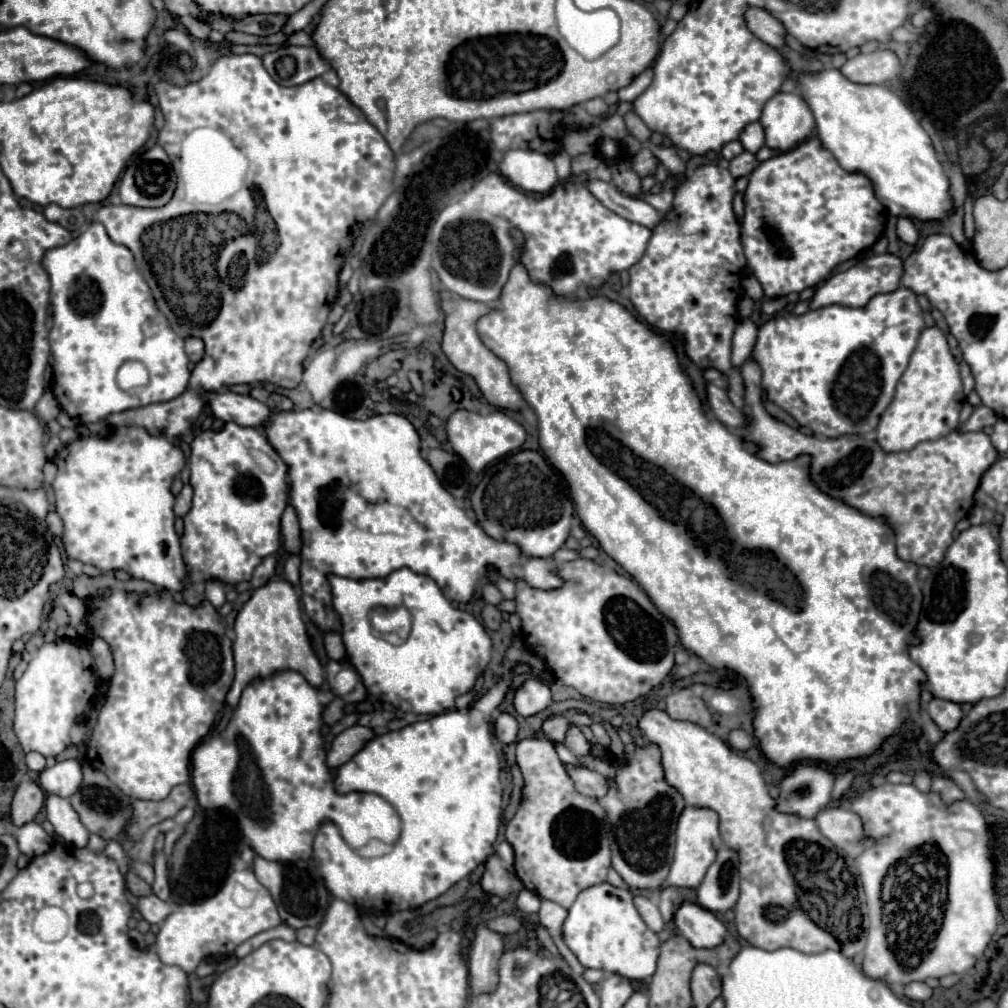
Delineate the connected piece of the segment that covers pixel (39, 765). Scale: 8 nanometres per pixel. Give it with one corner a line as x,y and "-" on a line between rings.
28,752
28,754
26,754
26,764
28,764
30,770
40,772
40,770
44,770
44,766
46,766
46,758
44,758
40,752

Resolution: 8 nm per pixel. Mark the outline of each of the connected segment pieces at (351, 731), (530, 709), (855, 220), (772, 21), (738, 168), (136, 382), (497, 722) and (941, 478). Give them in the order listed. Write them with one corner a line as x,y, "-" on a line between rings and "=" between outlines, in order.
366,726
346,728
344,732
340,732
332,740
332,746
330,746
328,754
326,754
326,766
336,770
344,762
348,762
348,758
352,758
352,754
362,750
362,746
372,738
374,738
374,732
370,728
366,728
=
532,678
532,680
526,680
518,690
516,690
516,696
514,696
514,708
520,716
534,716
538,712
542,712
544,708
548,708
552,702
552,696
550,696
550,688
548,684
=
810,138
794,150
782,152
758,164
758,168
750,174
750,182
744,192
744,204
744,256
748,260
750,274
756,276
756,280
762,284
766,298
788,296
824,282
834,268
874,246
874,242
884,232
886,220
886,210
876,200
872,182
864,174
852,174
840,168
832,152
824,150
818,138
=
752,6
752,8
748,8
748,10
744,12
744,20
746,20
748,30
750,30
756,38
760,38
762,42
766,42
766,44
770,44
770,46
774,46
774,48
784,46
786,30
784,30
784,26
782,26
772,14
768,14
766,10
=
742,152
742,154
738,154
736,158
732,158
730,160
730,174
734,176
734,178
742,178
742,176
748,176
754,168
756,168
756,158
754,158
754,154
750,154
750,152
=
126,362
118,370
118,384
122,388
138,388
146,384
146,370
140,362
=
496,714
494,716
494,732
500,744
510,744
516,740
516,732
518,732
518,724
514,720
514,716
510,714
=
750,358
740,368
740,374
746,384
746,396
744,396
746,410
748,410
748,416
752,418
750,434
746,436
746,440
752,440
760,446
760,452
758,452
760,458
776,464
780,460
794,460
800,454
814,456
810,472
812,472
812,480
818,484
818,488
834,498
848,502
850,506
858,508
860,512
868,514
868,516
884,514
888,518
888,522
892,524
892,528
896,530
896,550
902,560
914,562
918,566
930,566
930,568
938,566
944,560
946,550
954,540
952,532
956,528
956,522
960,520
960,514
962,514
962,518
966,518
970,514
970,510
974,506
974,492
980,486
982,474
998,458
998,450
992,446
988,434
952,430
950,434
946,434
938,440
920,442
910,452
894,452
894,454
884,452
882,448
878,450
876,440
866,440
860,436
858,438
848,438
848,436
816,438
812,434
802,434
784,422
778,422
764,410
764,406
762,406
762,370
754,358

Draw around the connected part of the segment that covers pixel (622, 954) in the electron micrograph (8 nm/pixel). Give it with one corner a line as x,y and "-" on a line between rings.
602,882
582,890
568,910
562,936
584,968
600,968
608,974
620,974
632,980
650,978
656,970
660,940
640,918
634,896
626,888

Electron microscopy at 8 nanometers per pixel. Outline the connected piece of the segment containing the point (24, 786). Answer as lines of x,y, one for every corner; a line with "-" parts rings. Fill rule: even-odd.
24,780
18,784
14,800
12,800
12,810
10,810
10,820
14,826
24,826
28,822
32,822
40,808
44,804
44,792
42,788
32,782
32,780

